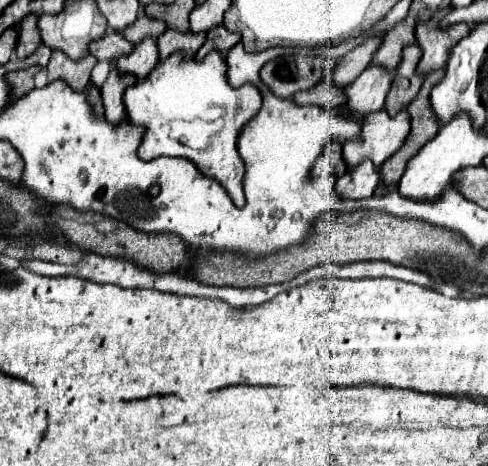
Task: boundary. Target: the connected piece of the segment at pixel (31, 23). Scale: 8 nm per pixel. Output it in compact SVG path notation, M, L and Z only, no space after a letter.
M24 17L24 21L18 25L18 43L16 43L18 59L26 59L40 45L40 33L36 29L36 21L38 17Z

